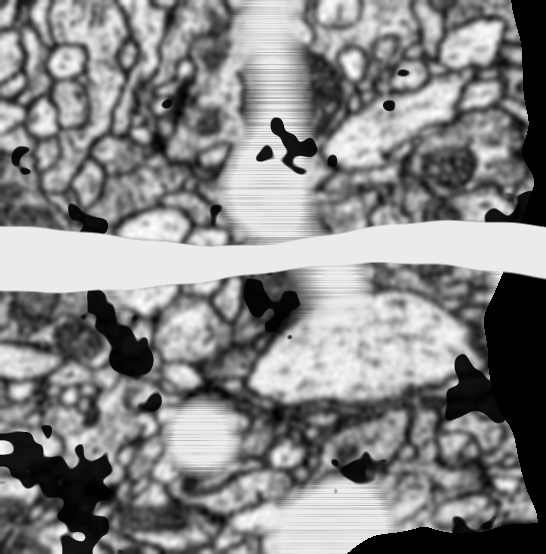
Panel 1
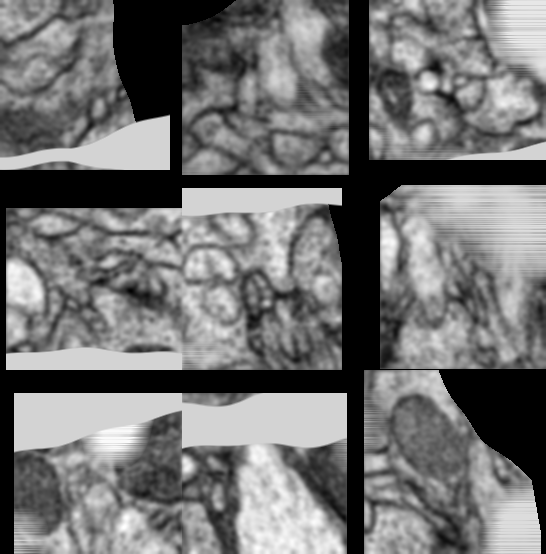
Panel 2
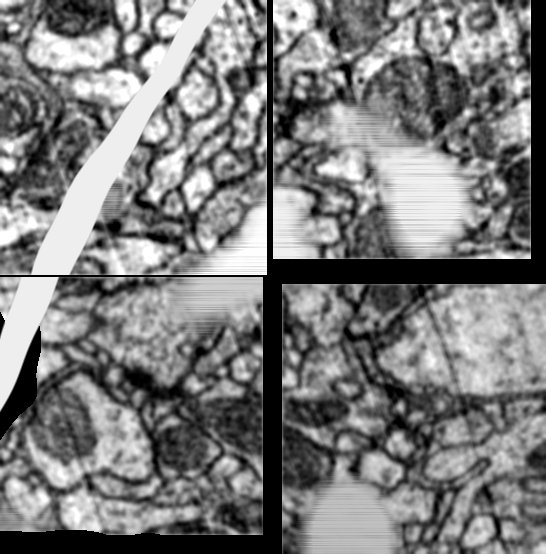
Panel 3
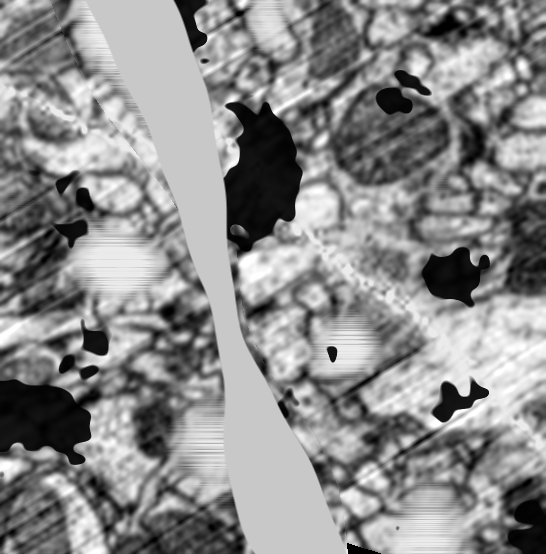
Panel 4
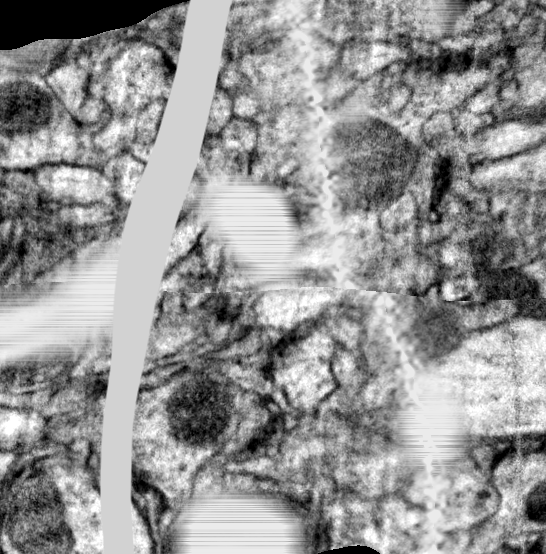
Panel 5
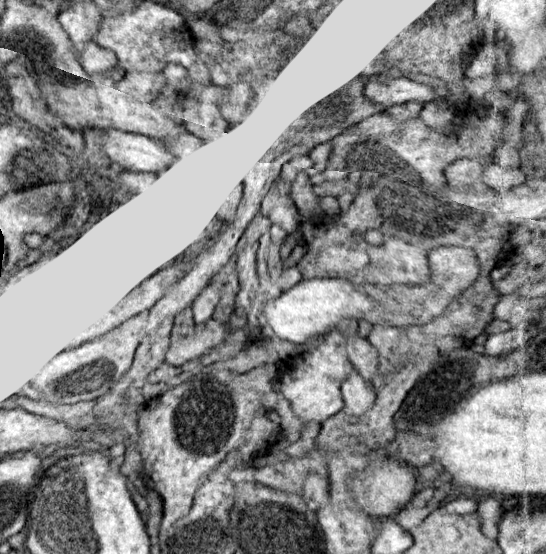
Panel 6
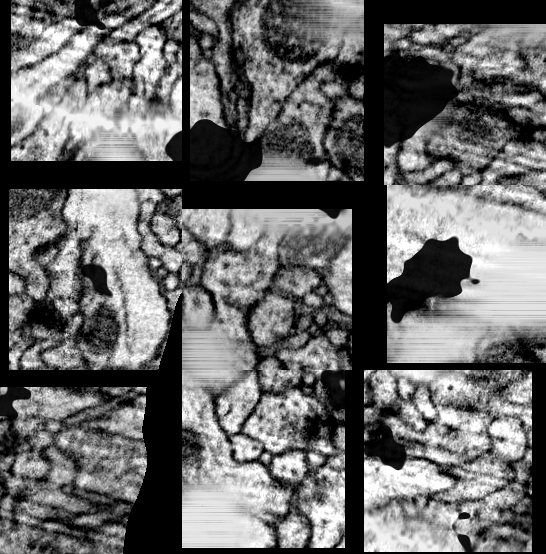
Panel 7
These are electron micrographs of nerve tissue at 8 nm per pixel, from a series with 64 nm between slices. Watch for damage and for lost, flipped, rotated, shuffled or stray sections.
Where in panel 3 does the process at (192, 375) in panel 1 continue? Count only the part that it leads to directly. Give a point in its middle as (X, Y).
(303, 340)

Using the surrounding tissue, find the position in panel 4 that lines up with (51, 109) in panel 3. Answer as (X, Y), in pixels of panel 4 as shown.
(49, 213)

